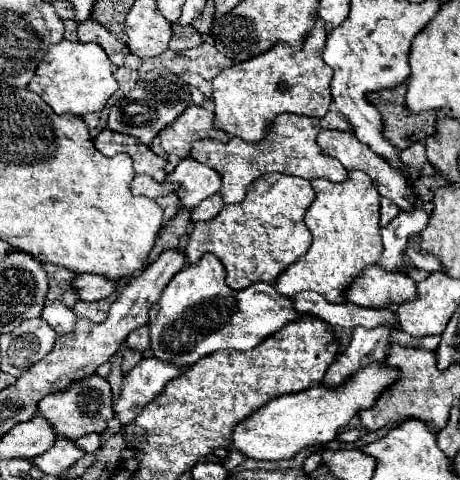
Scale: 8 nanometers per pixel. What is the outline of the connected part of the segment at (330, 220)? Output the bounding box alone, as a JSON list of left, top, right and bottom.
[274,172,382,304]

